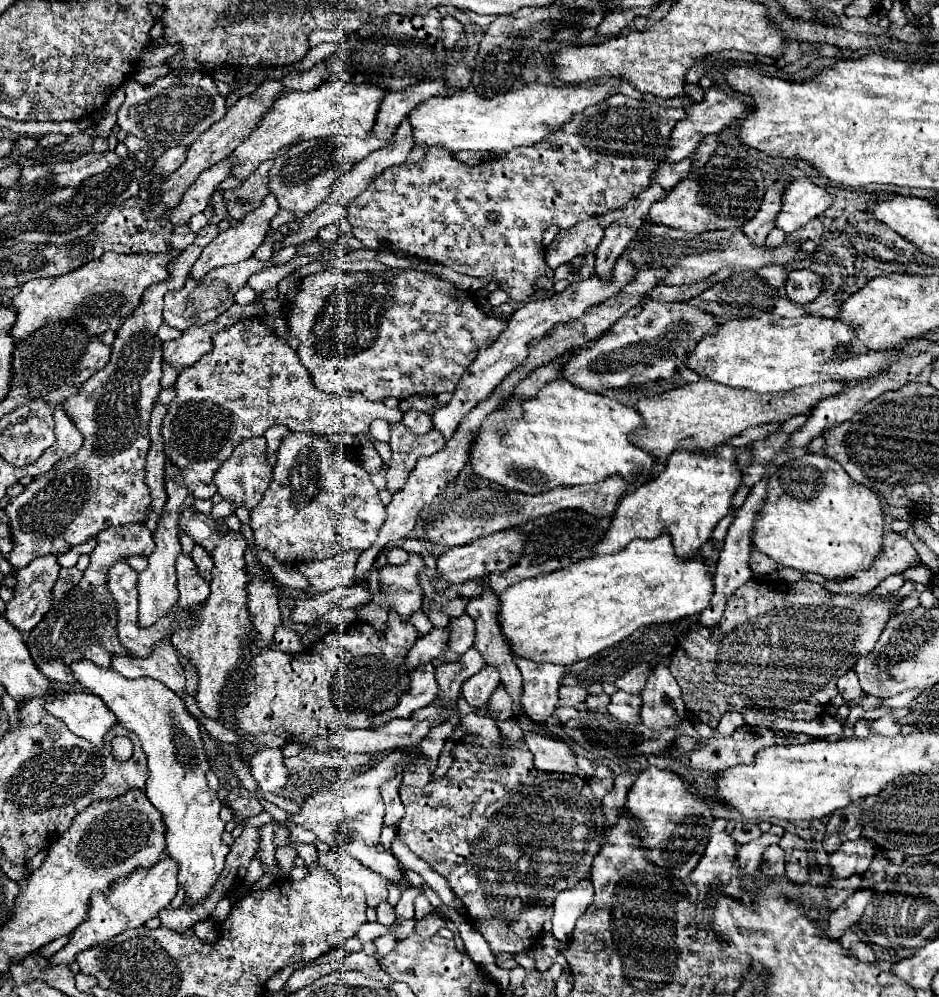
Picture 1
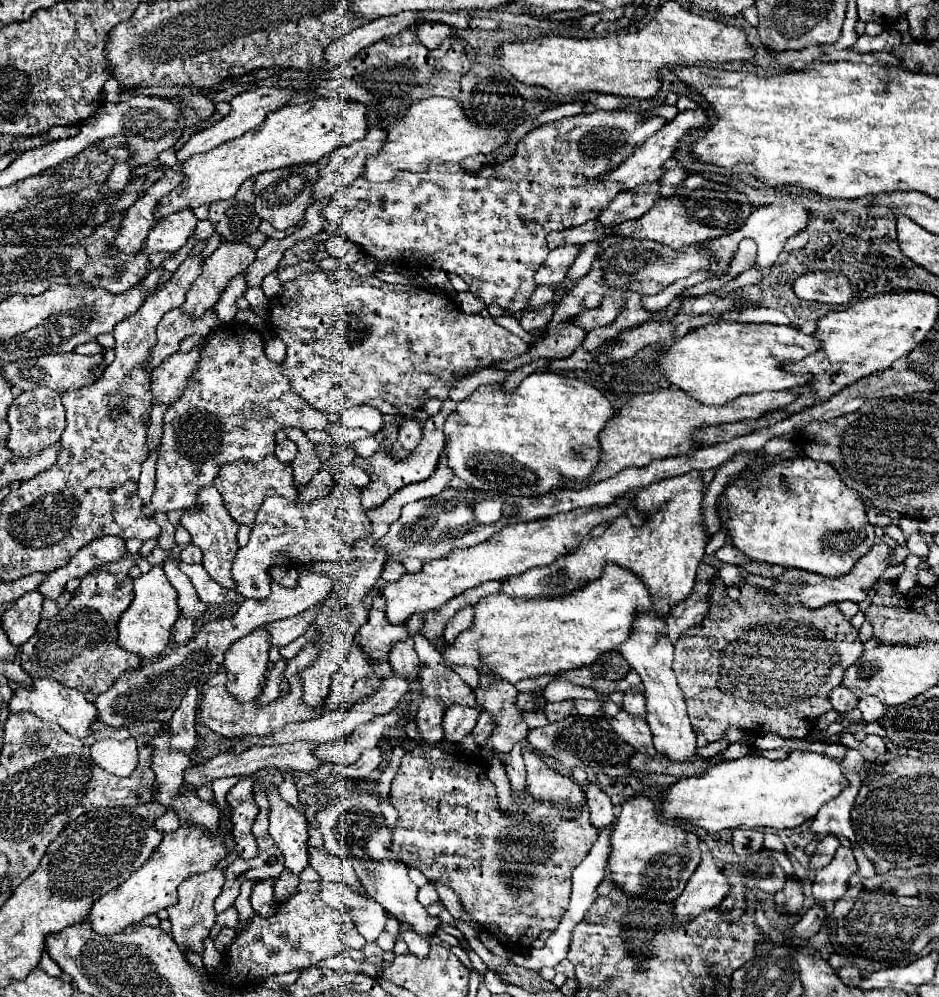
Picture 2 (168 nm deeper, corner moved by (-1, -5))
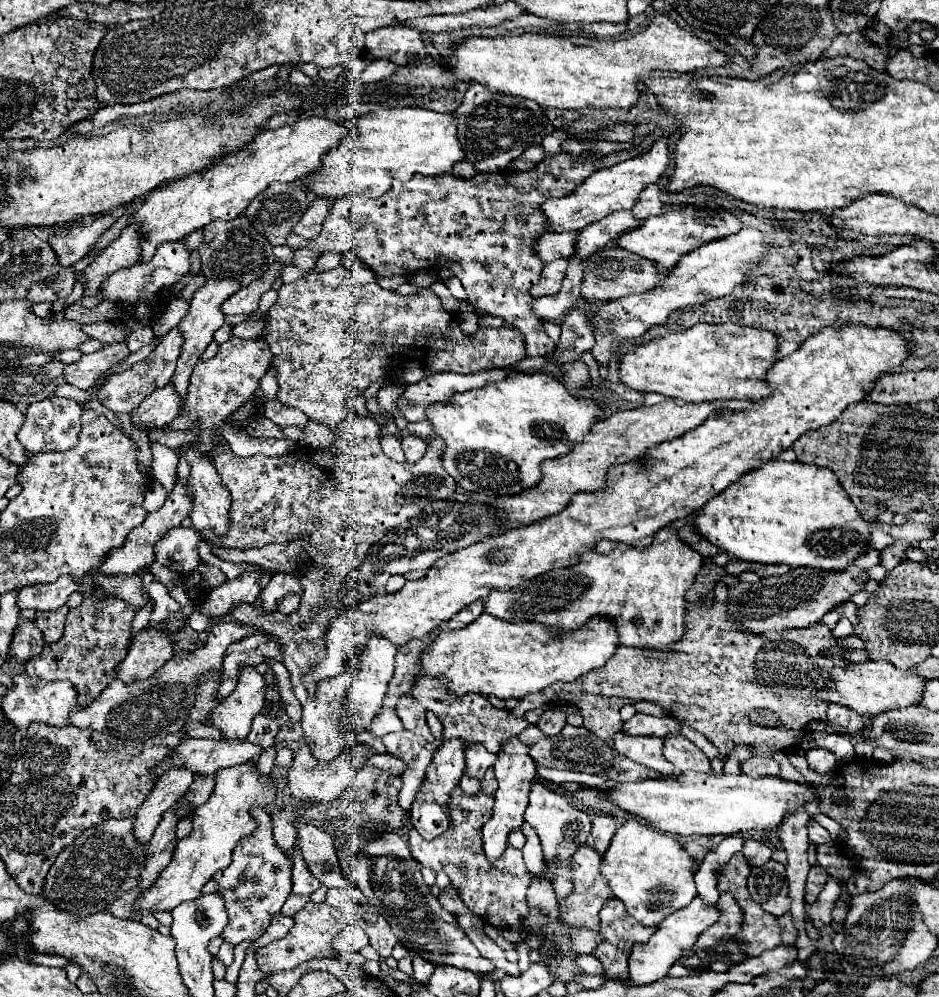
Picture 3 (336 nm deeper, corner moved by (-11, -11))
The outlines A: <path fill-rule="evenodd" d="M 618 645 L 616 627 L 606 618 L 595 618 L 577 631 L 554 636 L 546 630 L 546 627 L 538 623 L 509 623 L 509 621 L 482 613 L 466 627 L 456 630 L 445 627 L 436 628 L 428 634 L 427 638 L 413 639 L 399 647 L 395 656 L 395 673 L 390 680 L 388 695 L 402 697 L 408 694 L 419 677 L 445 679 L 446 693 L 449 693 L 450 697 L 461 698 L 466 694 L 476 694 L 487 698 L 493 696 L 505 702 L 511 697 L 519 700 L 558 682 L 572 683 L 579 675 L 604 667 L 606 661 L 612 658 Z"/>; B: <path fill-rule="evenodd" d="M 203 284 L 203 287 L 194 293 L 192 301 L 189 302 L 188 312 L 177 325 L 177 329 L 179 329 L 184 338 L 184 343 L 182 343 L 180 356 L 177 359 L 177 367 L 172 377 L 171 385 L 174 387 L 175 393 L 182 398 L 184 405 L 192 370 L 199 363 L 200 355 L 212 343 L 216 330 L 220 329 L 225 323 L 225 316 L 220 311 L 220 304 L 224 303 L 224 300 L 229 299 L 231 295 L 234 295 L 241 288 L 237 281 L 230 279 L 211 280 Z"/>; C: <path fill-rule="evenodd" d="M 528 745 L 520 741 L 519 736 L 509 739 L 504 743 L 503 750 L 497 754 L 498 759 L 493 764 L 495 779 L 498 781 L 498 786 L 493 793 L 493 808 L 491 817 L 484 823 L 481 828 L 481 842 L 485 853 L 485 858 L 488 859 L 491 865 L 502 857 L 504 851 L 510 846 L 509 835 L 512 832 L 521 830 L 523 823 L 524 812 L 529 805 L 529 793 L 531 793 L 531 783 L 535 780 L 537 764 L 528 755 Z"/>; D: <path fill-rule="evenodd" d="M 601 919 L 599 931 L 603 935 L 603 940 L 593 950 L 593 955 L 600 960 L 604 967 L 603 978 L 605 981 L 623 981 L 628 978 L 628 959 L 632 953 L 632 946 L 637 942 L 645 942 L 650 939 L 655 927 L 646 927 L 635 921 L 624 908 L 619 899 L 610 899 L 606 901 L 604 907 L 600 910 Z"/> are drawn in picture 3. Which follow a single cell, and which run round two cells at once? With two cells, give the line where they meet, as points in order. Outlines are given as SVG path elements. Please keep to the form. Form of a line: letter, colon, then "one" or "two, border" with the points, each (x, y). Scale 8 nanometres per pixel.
A: two, border (440, 629), (420, 652), (418, 676)
B: one
C: one
D: one

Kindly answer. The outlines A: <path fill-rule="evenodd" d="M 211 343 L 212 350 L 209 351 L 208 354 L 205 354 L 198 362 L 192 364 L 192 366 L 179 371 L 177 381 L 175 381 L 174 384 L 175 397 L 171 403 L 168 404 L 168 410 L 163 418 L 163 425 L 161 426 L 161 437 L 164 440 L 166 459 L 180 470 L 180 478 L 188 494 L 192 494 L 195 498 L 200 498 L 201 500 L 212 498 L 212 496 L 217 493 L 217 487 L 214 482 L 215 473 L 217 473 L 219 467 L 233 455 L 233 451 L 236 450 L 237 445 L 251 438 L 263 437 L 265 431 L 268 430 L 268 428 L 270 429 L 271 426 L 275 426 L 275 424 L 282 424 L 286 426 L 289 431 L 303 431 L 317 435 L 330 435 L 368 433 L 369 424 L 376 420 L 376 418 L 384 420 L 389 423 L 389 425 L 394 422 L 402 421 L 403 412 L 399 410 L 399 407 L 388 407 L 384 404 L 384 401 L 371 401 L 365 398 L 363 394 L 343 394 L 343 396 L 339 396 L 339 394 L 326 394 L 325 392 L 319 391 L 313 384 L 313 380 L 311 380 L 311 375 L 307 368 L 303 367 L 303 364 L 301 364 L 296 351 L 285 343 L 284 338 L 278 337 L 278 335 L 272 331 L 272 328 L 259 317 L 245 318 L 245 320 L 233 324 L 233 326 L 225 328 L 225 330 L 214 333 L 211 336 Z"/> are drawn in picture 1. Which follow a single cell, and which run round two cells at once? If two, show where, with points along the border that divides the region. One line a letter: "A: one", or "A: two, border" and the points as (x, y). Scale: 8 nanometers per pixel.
A: one

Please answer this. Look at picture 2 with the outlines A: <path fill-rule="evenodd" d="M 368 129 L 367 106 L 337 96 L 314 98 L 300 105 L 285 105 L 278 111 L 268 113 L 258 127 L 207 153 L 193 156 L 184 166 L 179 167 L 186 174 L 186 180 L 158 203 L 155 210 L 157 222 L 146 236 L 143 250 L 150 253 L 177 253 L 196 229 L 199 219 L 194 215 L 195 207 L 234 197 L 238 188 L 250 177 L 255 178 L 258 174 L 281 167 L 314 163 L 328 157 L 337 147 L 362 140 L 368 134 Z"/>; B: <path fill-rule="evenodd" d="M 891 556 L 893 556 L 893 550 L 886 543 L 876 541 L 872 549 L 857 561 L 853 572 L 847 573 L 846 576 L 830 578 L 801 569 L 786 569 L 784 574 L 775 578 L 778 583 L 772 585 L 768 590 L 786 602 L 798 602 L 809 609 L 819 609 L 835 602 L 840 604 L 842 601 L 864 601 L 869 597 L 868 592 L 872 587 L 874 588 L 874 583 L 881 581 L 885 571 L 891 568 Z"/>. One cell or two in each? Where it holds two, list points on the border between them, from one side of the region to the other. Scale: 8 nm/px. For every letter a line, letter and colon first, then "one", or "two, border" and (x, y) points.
A: two, border (192, 210), (186, 206), (157, 220)
B: one

